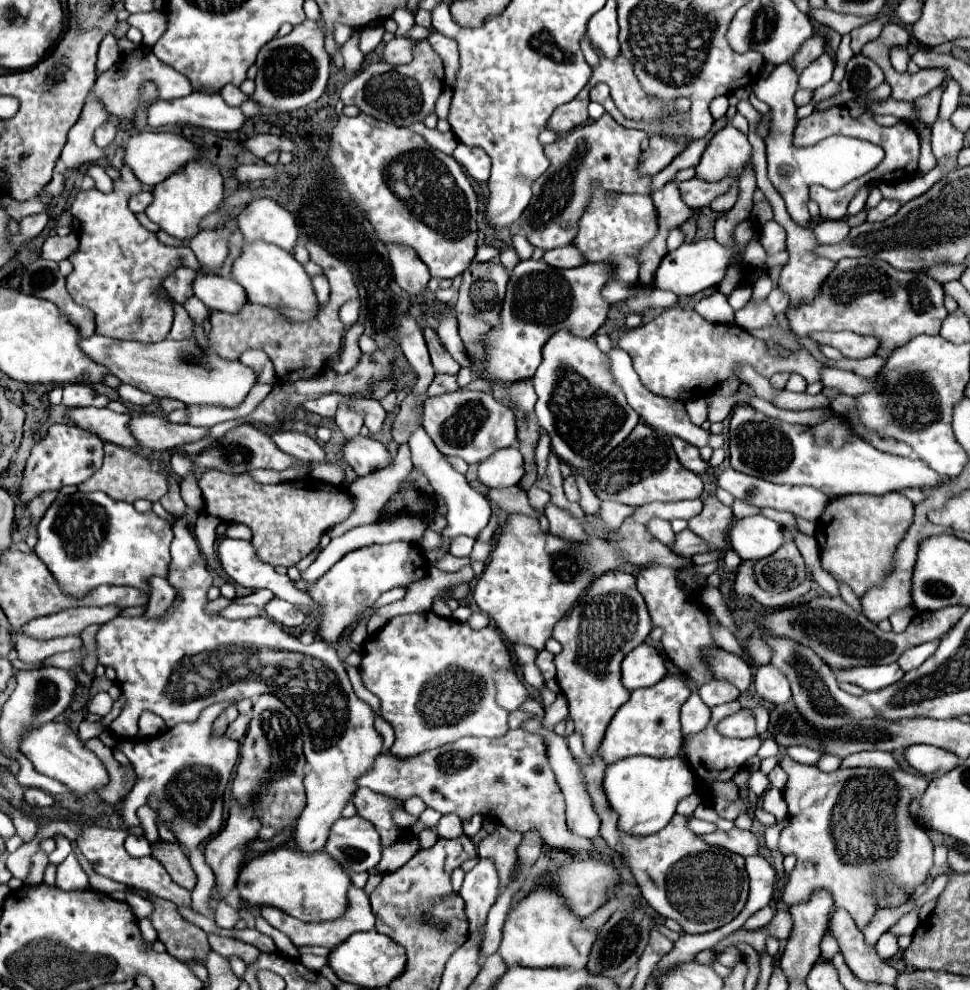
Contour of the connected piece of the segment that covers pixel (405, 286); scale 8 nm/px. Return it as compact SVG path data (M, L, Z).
M388 244L386 248L400 288L410 296L422 294L426 290L430 274L424 262L418 258L418 254L410 246L402 246L402 244Z

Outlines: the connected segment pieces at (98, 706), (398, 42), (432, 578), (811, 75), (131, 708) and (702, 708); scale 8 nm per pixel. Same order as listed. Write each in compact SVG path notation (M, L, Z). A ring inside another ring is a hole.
M98 692L87 702L85 711L90 714L107 715L113 705L113 700L107 692Z
M392 38L390 42L384 44L384 62L398 66L398 64L408 64L412 60L412 46L416 42L408 38Z
M470 565L463 567L456 573L442 572L430 566L428 574L420 582L414 582L412 586L408 586L406 596L402 600L376 610L376 614L382 616L384 620L392 620L394 616L430 612L431 604L439 592L448 590L452 585L469 582L466 581L467 577L474 577Z
M822 54L808 68L802 70L802 74L800 74L800 88L816 90L816 88L824 86L832 78L832 70L834 70L832 56L830 54Z
M172 516L172 566L168 582L182 594L182 602L174 610L170 618L156 618L148 620L144 616L138 618L114 618L112 622L104 624L96 636L98 640L98 662L104 666L110 666L116 670L116 684L128 698L128 706L122 710L122 714L112 720L110 732L116 738L136 738L138 734L138 721L144 710L152 710L160 714L168 728L180 724L180 722L192 722L200 716L200 712L216 702L230 700L238 702L242 698L256 698L260 694L274 694L278 696L298 718L300 730L304 736L304 754L312 768L308 768L308 774L304 778L308 804L304 812L298 818L294 840L298 844L298 850L304 854L314 854L324 850L324 844L328 840L328 830L336 818L340 818L342 808L348 800L352 800L356 792L356 778L372 766L376 754L382 752L382 736L374 728L374 712L370 704L362 702L348 680L348 672L338 658L338 652L334 646L316 640L314 644L302 644L296 636L282 630L280 624L256 616L250 620L228 620L220 614L206 614L204 606L208 604L206 592L212 586L212 574L206 570L206 562L198 550L198 542L194 534L190 532L190 524L180 518ZM274 654L274 660L262 660L262 656Z
M694 690L692 696L688 698L688 702L682 706L682 730L684 730L684 736L700 732L708 724L708 718L710 718L710 710L700 700L698 692Z

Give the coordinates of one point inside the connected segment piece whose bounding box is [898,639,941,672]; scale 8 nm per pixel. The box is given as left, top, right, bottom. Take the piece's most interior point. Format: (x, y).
(912, 658)

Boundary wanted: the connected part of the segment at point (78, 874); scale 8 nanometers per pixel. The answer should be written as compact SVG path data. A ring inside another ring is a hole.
M70 854L60 866L58 866L58 874L56 874L56 886L62 890L84 890L90 888L88 884L88 876L82 870L82 866L78 864L76 856Z

